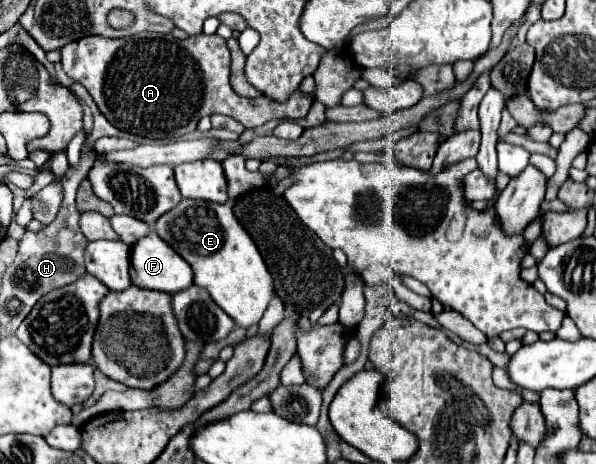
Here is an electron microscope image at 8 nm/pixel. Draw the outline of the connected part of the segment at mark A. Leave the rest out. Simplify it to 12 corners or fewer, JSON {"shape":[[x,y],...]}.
{"shape":[[217,33],[91,35],[61,65],[111,125],[179,139],[201,117],[247,129],[313,97],[239,97]]}

